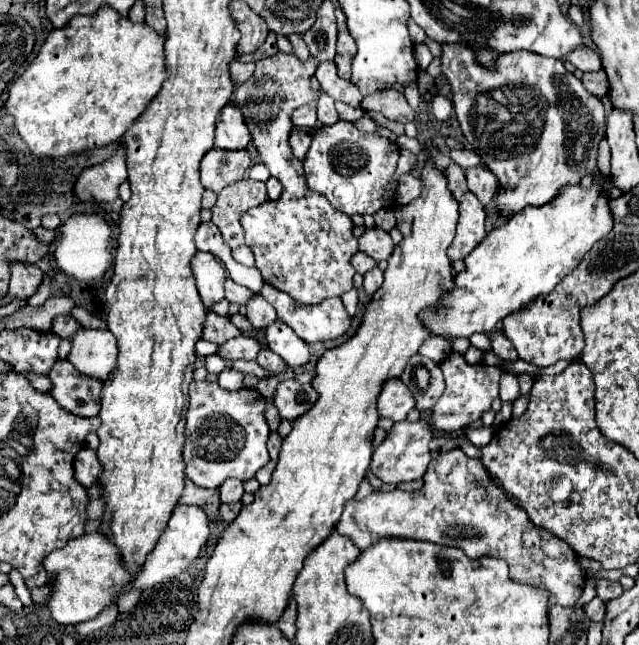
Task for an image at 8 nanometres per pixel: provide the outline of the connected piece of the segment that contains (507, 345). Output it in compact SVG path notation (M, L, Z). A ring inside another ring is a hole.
M503 331L491 333L491 343L493 343L493 353L499 355L501 359L505 359L505 361L519 359L519 357L517 357L517 351L515 351L515 347L513 347L513 343L505 337Z

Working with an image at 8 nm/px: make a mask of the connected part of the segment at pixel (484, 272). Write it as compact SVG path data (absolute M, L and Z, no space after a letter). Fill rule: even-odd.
M603 175L593 179L593 185L589 189L583 189L581 185L565 187L553 203L547 203L545 207L525 207L525 211L513 215L513 219L507 221L507 225L501 225L493 229L477 247L465 257L465 271L455 275L455 287L451 289L451 295L441 295L441 299L419 313L423 325L431 331L431 335L443 337L447 341L453 341L457 337L469 339L473 333L489 333L497 327L499 321L503 321L507 315L519 311L521 307L535 301L539 295L547 295L553 291L553 287L569 275L581 257L597 243L597 239L605 237L613 227L613 217L609 215L609 199L601 195L603 189L611 187L609 177Z

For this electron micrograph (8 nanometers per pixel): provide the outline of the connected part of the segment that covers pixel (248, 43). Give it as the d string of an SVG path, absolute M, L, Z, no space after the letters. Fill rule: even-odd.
M231 1L231 15L237 21L237 27L243 35L237 47L237 55L257 51L263 45L265 37L269 35L269 29L261 19L261 15L257 15L247 3L241 1Z

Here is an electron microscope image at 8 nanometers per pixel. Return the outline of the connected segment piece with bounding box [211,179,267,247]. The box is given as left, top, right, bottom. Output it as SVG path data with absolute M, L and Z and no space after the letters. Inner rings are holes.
M241 179L219 193L219 199L211 209L213 223L219 227L219 231L223 233L223 239L231 247L239 247L245 243L243 227L239 223L241 215L247 209L261 205L263 201L267 201L265 183L253 181L253 179Z

